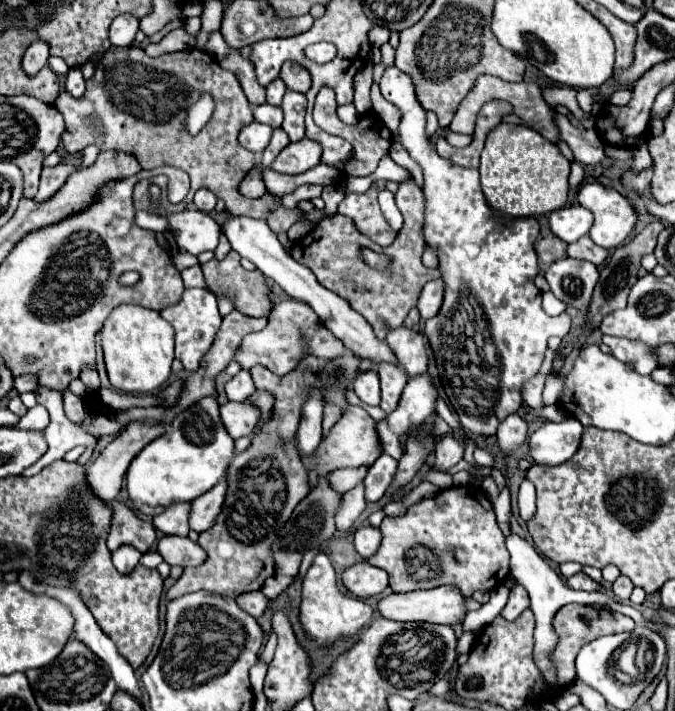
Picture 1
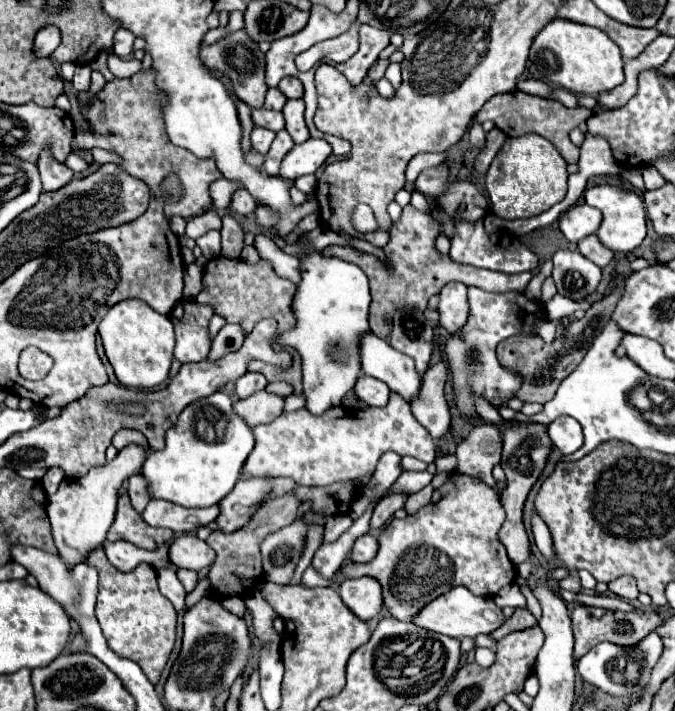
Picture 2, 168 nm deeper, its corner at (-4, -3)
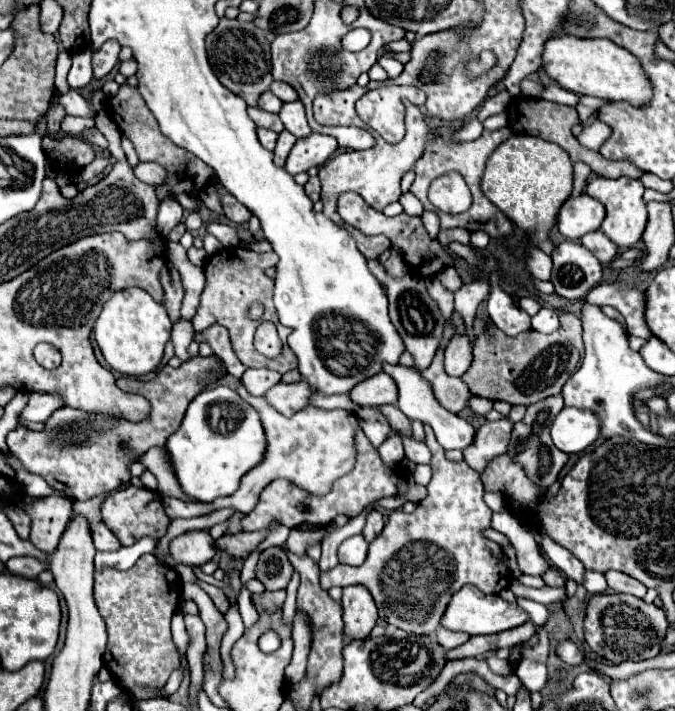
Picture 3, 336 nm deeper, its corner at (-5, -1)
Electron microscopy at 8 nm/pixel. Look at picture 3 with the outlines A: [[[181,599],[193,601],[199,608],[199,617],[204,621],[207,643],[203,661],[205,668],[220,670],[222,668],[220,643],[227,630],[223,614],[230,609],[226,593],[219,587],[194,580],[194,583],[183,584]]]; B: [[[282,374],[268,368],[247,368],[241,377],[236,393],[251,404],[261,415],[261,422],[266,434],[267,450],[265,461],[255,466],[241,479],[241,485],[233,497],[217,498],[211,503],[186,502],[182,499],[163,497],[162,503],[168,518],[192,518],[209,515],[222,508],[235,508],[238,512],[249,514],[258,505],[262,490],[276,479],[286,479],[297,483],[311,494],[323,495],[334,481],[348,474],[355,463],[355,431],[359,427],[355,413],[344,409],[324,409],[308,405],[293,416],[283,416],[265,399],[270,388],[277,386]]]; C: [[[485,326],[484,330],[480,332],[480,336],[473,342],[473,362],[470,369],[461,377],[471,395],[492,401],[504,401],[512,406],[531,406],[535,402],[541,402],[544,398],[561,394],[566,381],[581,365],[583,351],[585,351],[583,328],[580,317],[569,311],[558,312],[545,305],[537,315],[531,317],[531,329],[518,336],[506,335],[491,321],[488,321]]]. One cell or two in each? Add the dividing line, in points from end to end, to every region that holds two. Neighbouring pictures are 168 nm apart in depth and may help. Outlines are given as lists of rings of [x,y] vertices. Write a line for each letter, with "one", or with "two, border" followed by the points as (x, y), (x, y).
A: two, border (192, 583), (199, 585), (203, 589), (215, 608), (222, 615)
B: two, border (241, 381), (242, 385), (252, 395), (264, 397)
C: two, border (559, 312), (559, 325), (553, 331), (546, 333), (531, 329)

